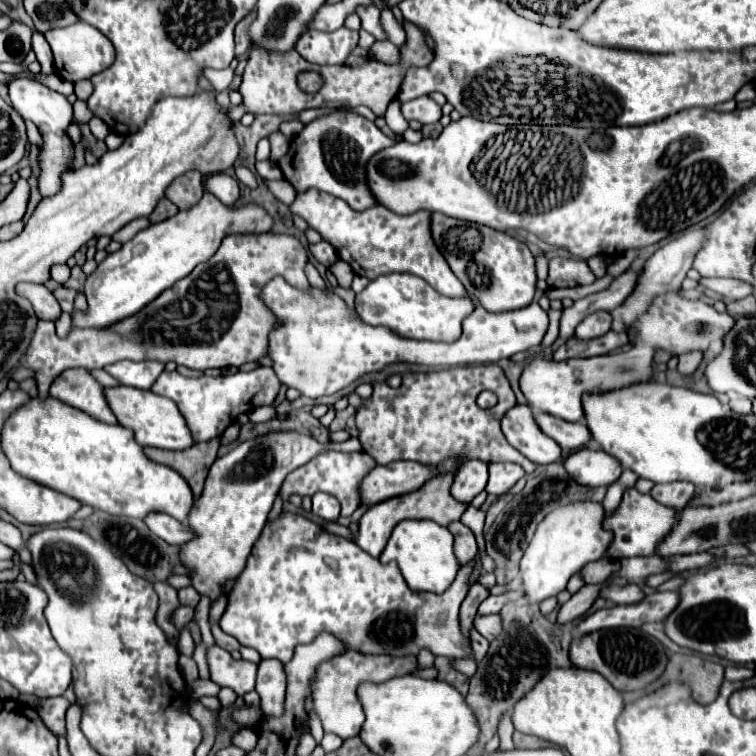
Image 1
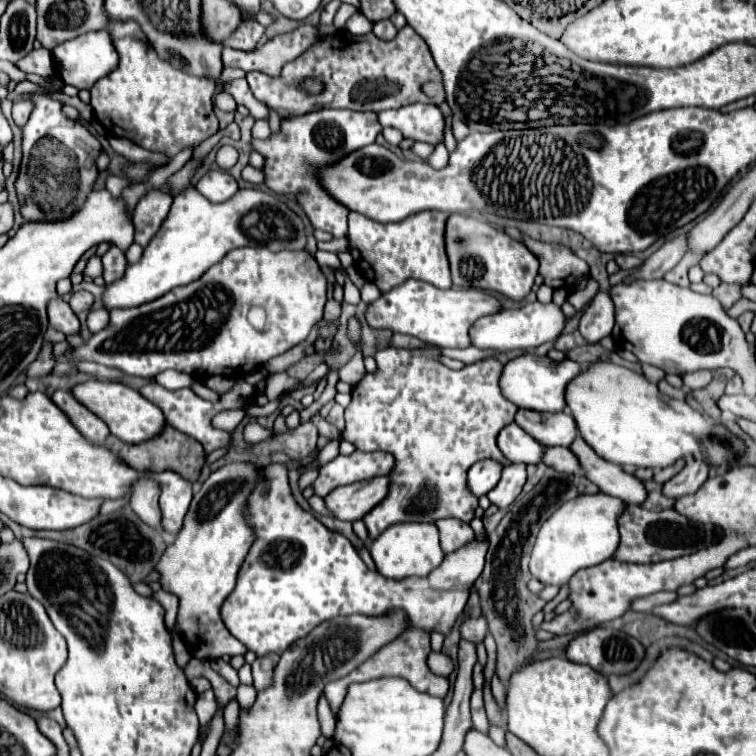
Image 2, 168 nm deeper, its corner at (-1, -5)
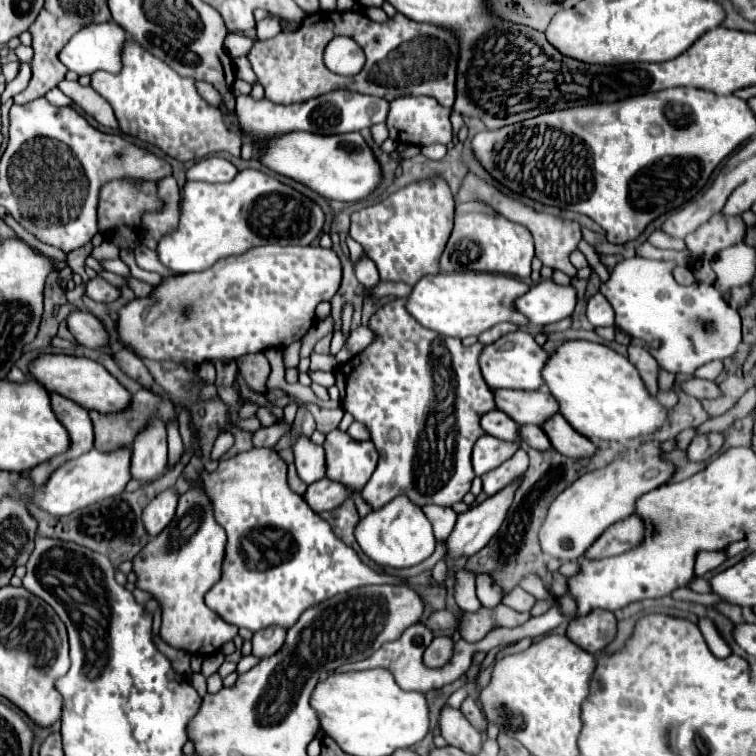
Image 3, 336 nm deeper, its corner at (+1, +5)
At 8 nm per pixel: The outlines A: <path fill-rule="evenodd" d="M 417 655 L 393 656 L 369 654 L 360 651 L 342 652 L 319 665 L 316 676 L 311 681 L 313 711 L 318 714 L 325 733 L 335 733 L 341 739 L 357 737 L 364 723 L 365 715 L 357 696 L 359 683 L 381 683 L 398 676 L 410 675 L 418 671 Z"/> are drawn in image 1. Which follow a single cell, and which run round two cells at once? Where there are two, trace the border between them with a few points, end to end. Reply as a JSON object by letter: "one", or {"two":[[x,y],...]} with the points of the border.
{"A":"one"}

